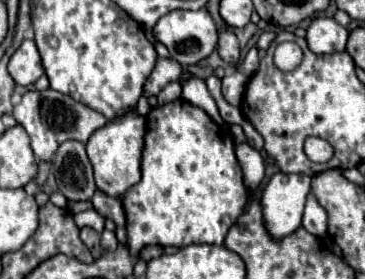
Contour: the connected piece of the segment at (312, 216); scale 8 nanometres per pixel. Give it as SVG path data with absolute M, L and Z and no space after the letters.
M307 197L307 205L305 205L305 213L303 213L303 227L315 237L327 235L327 213L317 203L315 197Z

